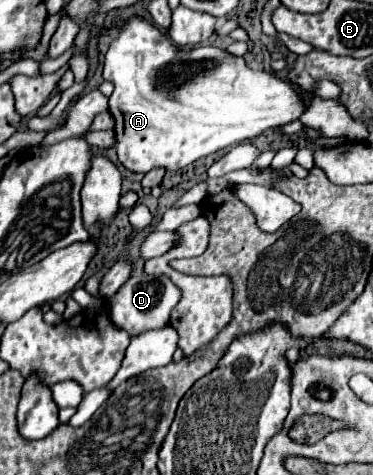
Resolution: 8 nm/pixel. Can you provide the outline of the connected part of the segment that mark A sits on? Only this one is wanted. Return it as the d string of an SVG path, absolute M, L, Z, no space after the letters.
M129 17L121 25L117 39L107 51L103 77L115 87L109 99L109 111L115 119L117 157L123 167L133 173L147 173L153 167L165 167L167 171L183 169L185 165L219 149L257 137L265 129L299 119L305 111L301 95L293 91L287 81L277 79L267 71L253 71L241 57L229 55L213 45L181 49L143 17Z

